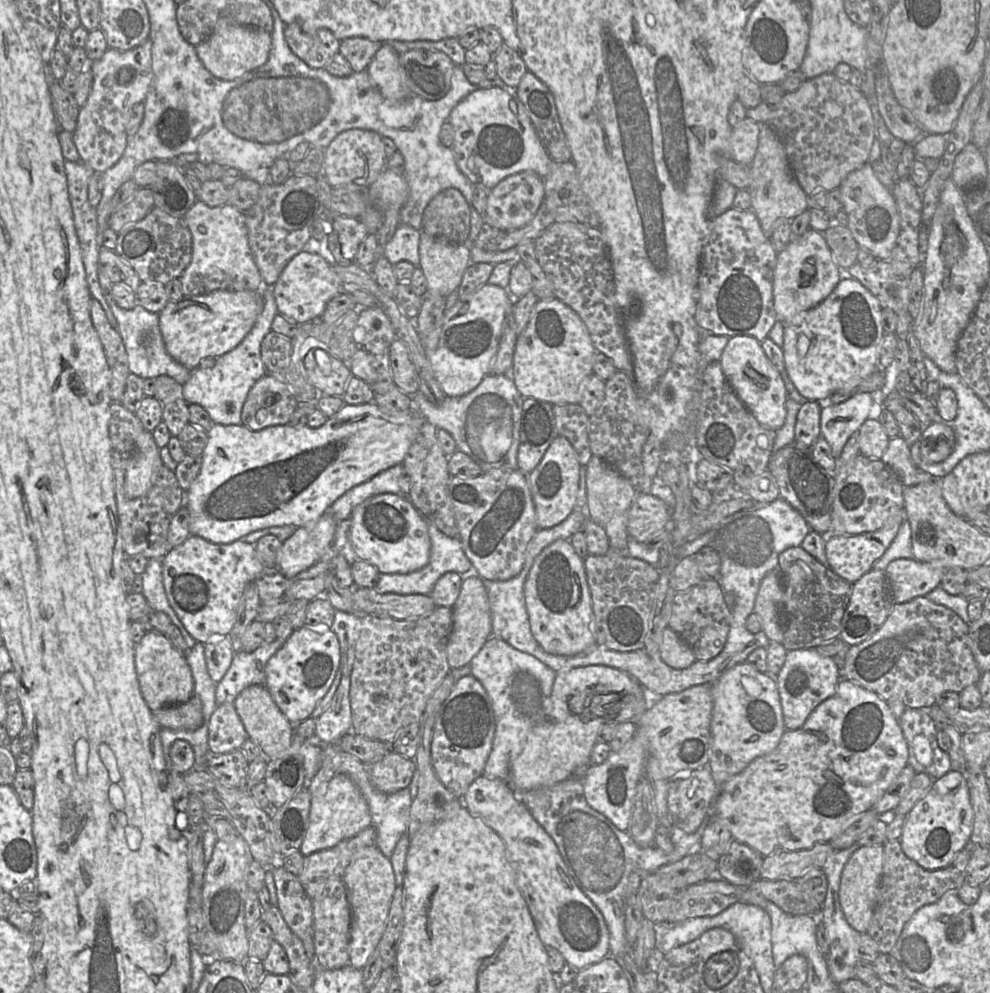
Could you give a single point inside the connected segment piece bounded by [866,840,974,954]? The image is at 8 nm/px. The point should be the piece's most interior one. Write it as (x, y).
(904, 887)

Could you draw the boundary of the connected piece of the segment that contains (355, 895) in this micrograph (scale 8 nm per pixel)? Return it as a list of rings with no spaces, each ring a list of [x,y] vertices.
[[[374,845],[361,849],[351,859],[343,874],[347,899],[351,908],[349,940],[350,965],[362,970],[378,946],[385,931],[393,894],[395,875],[389,858]]]

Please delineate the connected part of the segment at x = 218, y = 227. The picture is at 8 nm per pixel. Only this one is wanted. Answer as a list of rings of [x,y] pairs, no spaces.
[[[197,199],[184,218],[192,234],[192,259],[179,277],[184,297],[215,290],[260,292],[263,280],[249,246],[245,212],[229,203],[210,207]]]

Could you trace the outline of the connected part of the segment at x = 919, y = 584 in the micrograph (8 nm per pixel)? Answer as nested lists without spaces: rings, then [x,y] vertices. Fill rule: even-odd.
[[[900,558],[891,561],[884,573],[894,603],[901,604],[925,596],[940,586],[946,569],[941,564],[921,562],[914,558]]]

